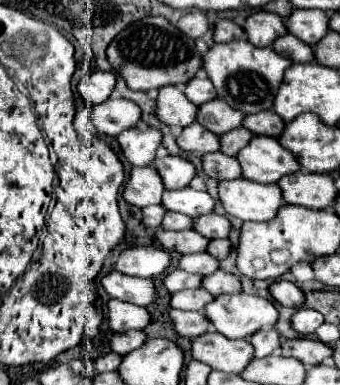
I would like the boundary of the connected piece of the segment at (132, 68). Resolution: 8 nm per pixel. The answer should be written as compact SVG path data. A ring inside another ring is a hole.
M146 16L128 28L124 28L106 50L114 70L118 70L132 90L152 90L170 84L186 84L202 68L202 56L196 50L196 42L184 36L164 16Z

